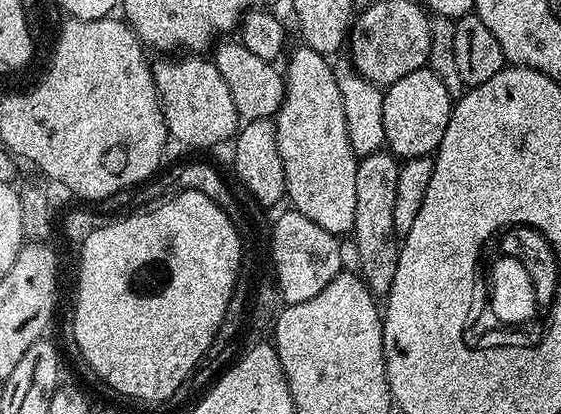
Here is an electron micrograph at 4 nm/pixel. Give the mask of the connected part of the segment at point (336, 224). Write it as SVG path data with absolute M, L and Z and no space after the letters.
M298 45L294 52L289 52L285 60L284 78L286 95L282 99L282 108L276 116L278 128L278 152L284 165L284 181L286 182L285 198L290 199L289 206L299 211L308 221L316 221L320 229L328 229L328 233L339 237L349 236L354 230L356 221L356 169L359 156L352 149L352 141L348 137L348 121L344 117L344 97L340 97L340 85L336 85L336 77L331 60L327 56L316 53L312 48Z

